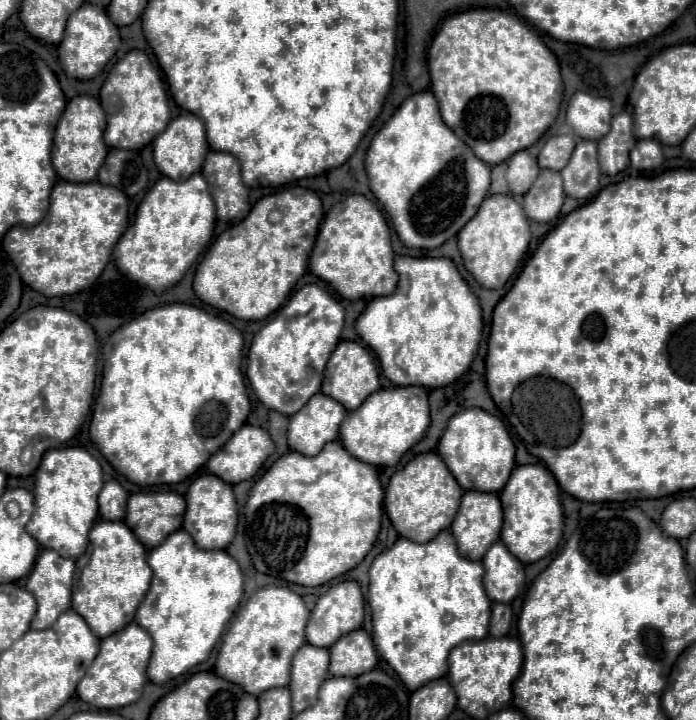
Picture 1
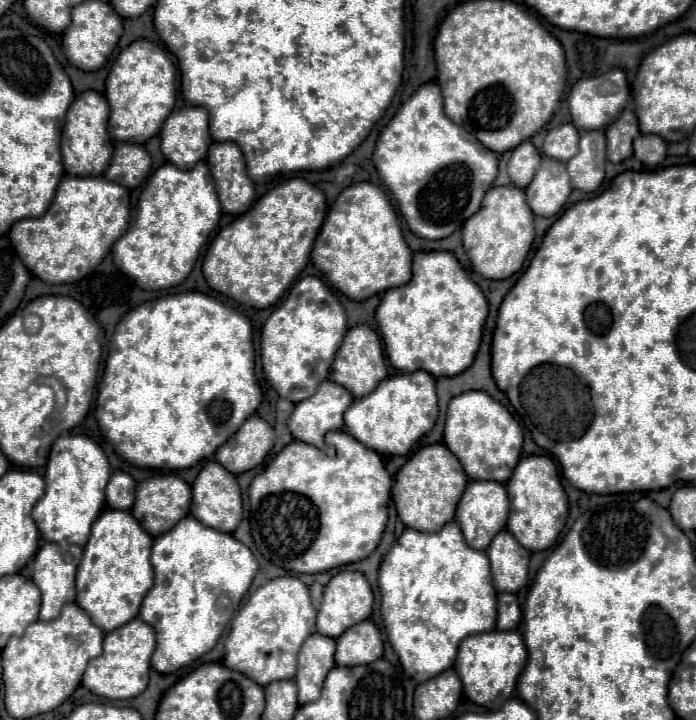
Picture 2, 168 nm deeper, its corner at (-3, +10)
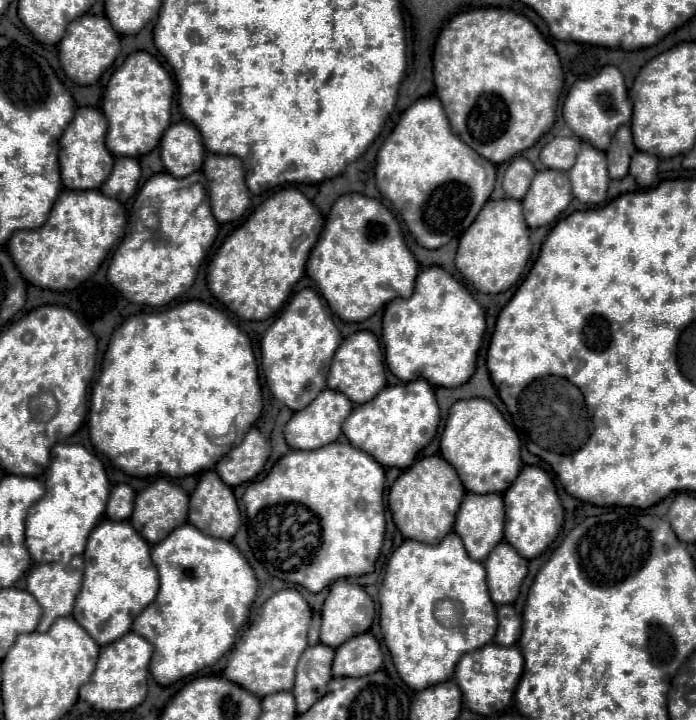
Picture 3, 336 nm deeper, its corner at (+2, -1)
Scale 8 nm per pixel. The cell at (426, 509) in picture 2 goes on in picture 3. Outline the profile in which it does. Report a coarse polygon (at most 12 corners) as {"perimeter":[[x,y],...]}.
{"perimeter":[[440,455],[402,471],[388,493],[406,539],[436,545],[466,489]]}

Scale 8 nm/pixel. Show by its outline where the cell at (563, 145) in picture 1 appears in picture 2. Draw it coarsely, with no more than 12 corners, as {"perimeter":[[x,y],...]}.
{"perimeter":[[573,124],[553,128],[543,152],[561,162],[571,160],[579,148]]}

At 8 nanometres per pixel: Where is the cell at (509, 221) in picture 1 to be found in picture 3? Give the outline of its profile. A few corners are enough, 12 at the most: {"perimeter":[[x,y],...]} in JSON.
{"perimeter":[[488,201],[460,237],[456,267],[502,293],[530,259],[520,201]]}

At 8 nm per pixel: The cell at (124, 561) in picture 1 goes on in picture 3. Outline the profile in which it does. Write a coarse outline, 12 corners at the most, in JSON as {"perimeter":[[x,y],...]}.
{"perimeter":[[104,519],[72,617],[98,645],[156,597],[150,545]]}

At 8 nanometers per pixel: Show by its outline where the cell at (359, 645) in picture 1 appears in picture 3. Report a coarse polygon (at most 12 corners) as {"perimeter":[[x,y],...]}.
{"perimeter":[[362,633],[336,649],[332,675],[360,677],[382,667],[374,635]]}

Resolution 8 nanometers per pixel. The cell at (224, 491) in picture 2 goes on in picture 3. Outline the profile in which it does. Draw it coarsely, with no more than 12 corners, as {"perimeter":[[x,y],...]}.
{"perimeter":[[206,471],[190,495],[188,521],[230,541],[240,525],[232,489]]}

